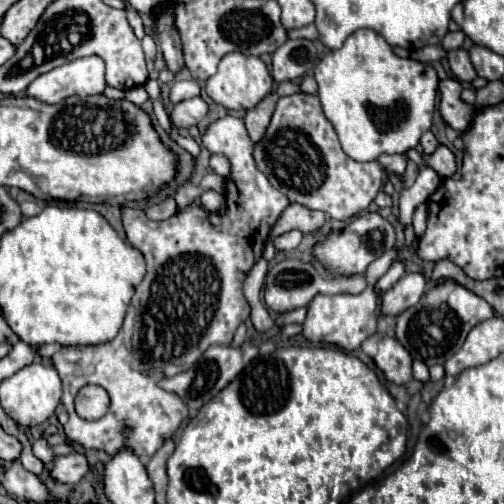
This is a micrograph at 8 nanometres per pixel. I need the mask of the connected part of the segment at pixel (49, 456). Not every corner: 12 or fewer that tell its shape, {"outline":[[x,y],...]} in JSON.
{"outline":[[45,438],[33,444],[33,452],[45,464],[53,464],[53,448]]}

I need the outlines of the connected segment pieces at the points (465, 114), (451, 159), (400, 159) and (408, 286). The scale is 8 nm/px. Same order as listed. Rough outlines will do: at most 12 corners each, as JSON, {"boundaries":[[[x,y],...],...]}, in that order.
{"boundaries":[[[439,80],[441,116],[459,132],[469,128],[475,106],[461,100],[463,84]],[[439,146],[425,156],[427,166],[441,178],[453,176],[455,156]],[[383,154],[377,162],[397,176],[405,172],[405,156]],[[405,274],[383,294],[379,312],[397,316],[425,292],[423,274]]]}

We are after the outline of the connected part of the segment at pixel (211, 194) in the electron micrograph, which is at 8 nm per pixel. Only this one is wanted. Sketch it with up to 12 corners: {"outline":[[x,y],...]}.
{"outline":[[215,190],[201,194],[201,204],[209,212],[221,212],[223,194]]}

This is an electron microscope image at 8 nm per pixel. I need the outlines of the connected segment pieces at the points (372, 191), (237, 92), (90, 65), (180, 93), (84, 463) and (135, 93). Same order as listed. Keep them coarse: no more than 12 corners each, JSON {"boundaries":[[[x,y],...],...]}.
{"boundaries":[[[279,98],[255,162],[291,202],[349,220],[385,182],[319,98]],[[221,58],[205,92],[227,110],[251,110],[271,92],[261,58]],[[87,56],[53,68],[27,96],[57,104],[105,90],[105,64]],[[195,80],[175,82],[169,100],[173,104],[201,94]],[[79,452],[59,456],[51,476],[75,484],[89,472],[89,460]],[[143,86],[125,92],[125,98],[129,102],[135,102],[141,106],[149,100]]]}

